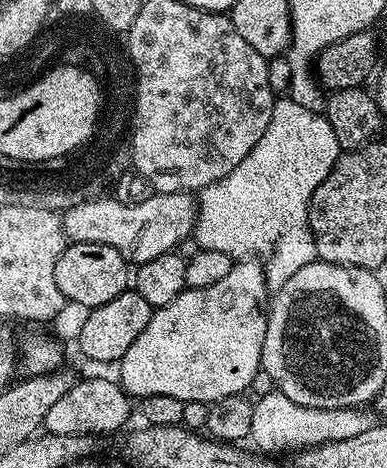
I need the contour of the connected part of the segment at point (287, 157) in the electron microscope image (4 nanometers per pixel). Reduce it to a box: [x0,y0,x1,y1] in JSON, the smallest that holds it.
[194,96,341,291]

